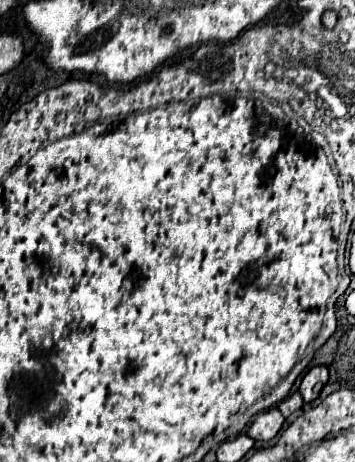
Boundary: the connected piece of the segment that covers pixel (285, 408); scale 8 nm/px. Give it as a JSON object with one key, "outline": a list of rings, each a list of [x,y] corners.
{"outline":[[[296,391],[294,395],[290,395],[290,397],[286,397],[280,405],[278,405],[278,409],[280,409],[280,413],[284,415],[284,417],[290,417],[294,411],[298,411],[300,407],[304,405],[304,401],[302,401],[302,395]]]}

